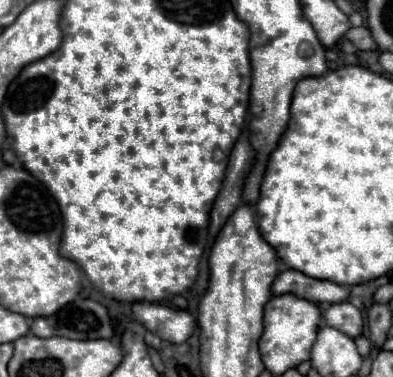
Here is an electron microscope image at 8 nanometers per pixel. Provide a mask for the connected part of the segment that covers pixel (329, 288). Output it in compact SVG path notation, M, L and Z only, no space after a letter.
M295 270L281 272L273 284L273 292L275 294L295 294L313 304L321 304L321 302L337 304L337 302L345 302L349 298L347 286L327 282L327 280L315 280L315 278L303 276L301 272L295 272Z

